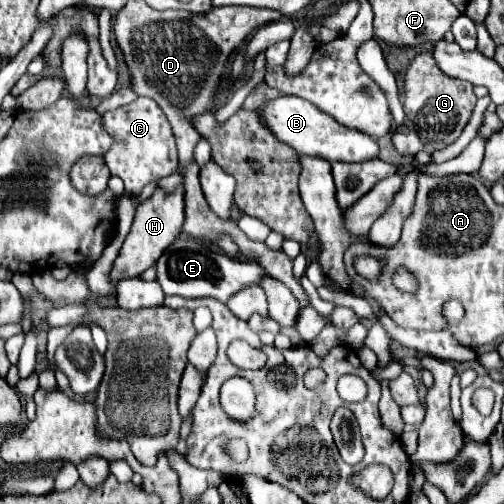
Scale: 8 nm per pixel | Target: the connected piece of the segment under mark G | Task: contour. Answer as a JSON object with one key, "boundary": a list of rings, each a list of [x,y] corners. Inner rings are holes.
{"boundary":[[[420,53],[406,69],[402,103],[406,117],[404,123],[398,125],[392,133],[392,145],[402,155],[416,155],[418,151],[434,153],[454,143],[472,117],[476,95],[472,91],[472,83],[464,83],[460,79],[444,75],[436,67],[430,53]]]}

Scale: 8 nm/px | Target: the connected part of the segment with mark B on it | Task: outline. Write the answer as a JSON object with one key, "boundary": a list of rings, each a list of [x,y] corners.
{"boundary":[[[280,95],[276,99],[270,99],[266,105],[262,105],[258,113],[264,127],[268,127],[272,135],[276,135],[276,139],[292,147],[298,155],[314,155],[314,157],[328,159],[330,163],[332,161],[348,161],[348,163],[366,161],[378,155],[378,145],[372,137],[336,123],[330,115],[316,109],[306,99],[300,99],[294,95]]]}

